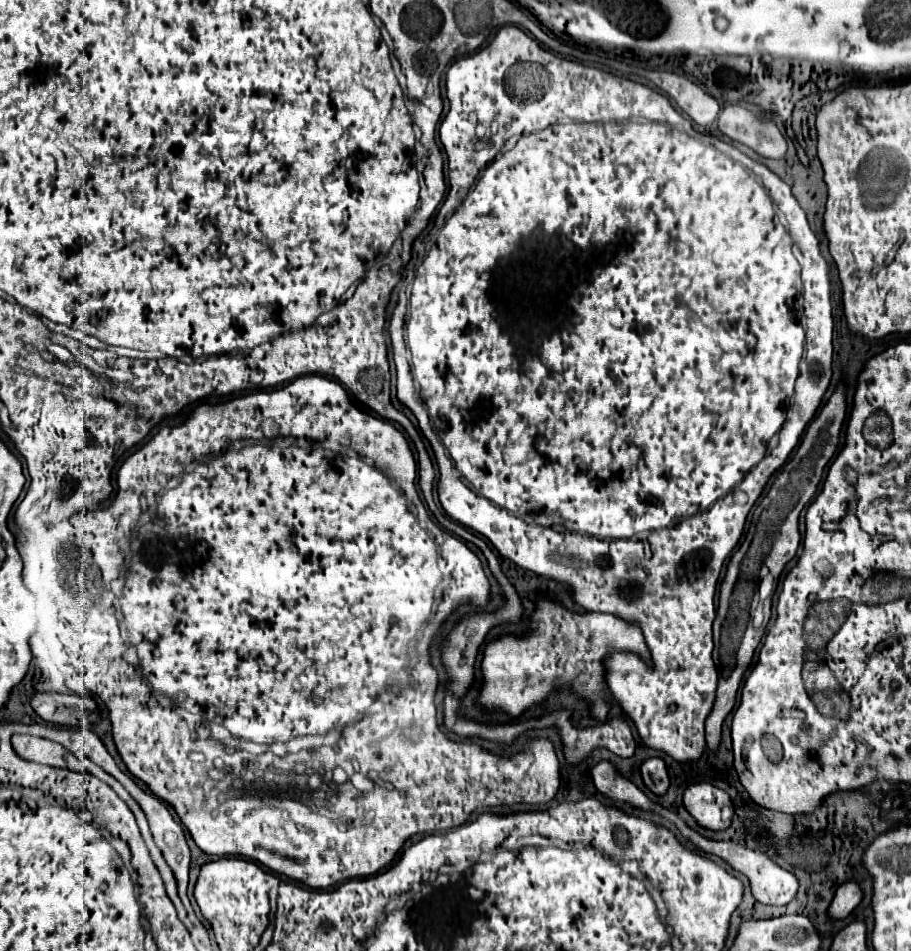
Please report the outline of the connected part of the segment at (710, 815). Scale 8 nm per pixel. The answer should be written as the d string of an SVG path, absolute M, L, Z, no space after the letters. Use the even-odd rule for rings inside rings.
M700 781L684 791L684 807L706 829L726 829L734 817L734 807L726 791Z

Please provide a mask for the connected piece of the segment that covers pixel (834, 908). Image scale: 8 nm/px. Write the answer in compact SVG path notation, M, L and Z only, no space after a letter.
M846 881L846 883L842 883L838 887L836 897L834 897L834 901L832 901L832 905L830 905L828 911L830 911L830 915L834 919L844 919L844 917L848 917L852 913L852 909L860 901L862 901L862 889L860 889L860 885L854 883L854 881Z

